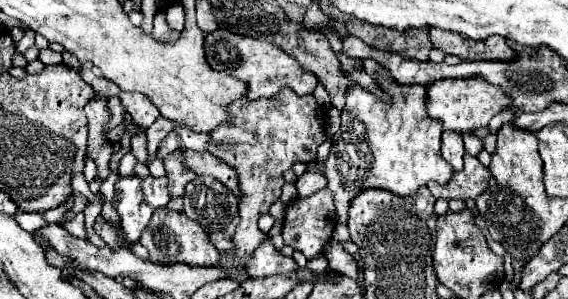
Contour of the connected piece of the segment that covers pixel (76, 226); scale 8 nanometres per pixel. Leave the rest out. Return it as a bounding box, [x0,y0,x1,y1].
[61,214,87,240]

